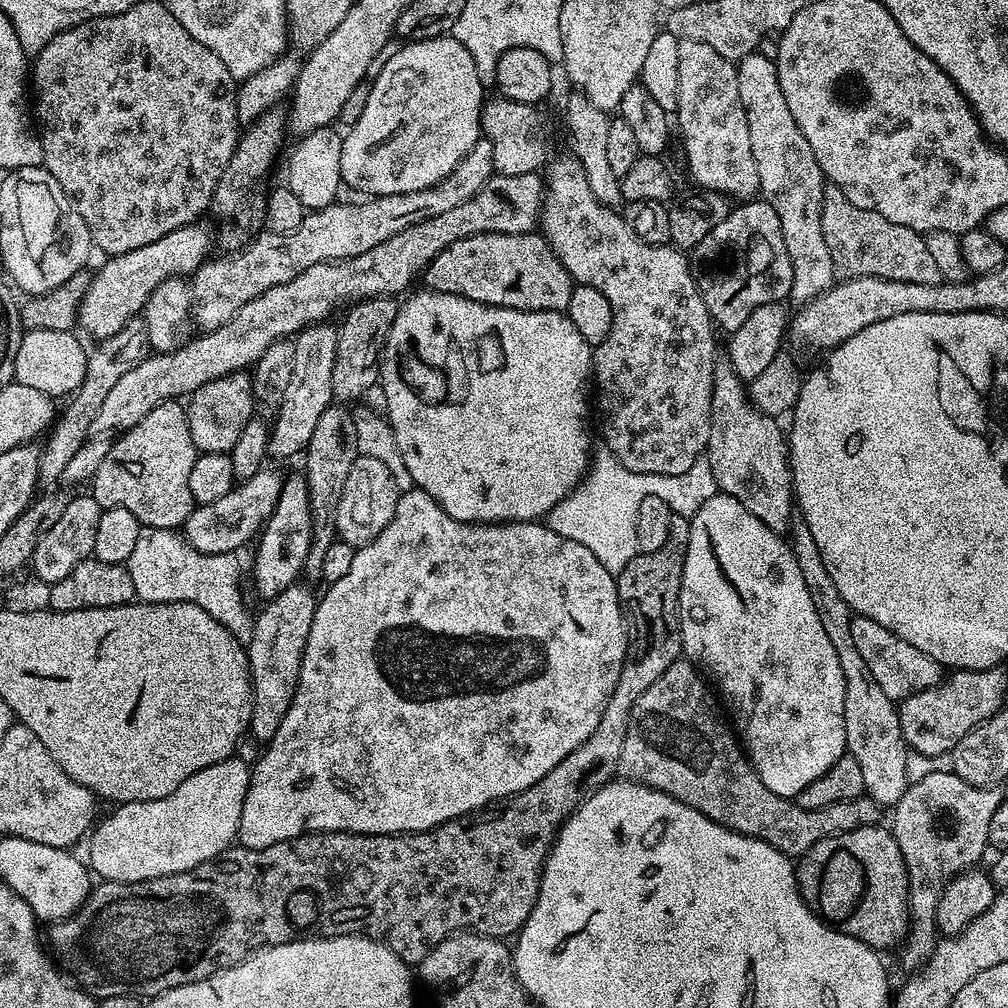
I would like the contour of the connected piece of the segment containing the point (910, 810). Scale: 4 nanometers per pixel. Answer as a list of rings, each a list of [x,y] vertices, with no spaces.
[[[936,772],[927,774],[918,782],[909,783],[908,789],[902,798],[891,809],[892,824],[890,831],[892,837],[898,842],[898,850],[902,850],[902,858],[908,875],[908,911],[910,913],[910,927],[908,935],[903,941],[900,952],[900,964],[907,970],[921,968],[938,943],[936,931],[936,911],[938,902],[944,893],[944,885],[953,876],[977,867],[976,864],[984,856],[984,851],[989,851],[988,835],[990,834],[990,818],[994,810],[998,810],[1002,793],[999,787],[979,788],[962,778],[956,772]]]

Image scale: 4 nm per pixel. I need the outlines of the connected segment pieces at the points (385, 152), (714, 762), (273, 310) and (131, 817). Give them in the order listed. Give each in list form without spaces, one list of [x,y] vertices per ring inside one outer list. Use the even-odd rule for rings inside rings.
[[[451,34],[436,36],[430,40],[413,40],[400,47],[394,58],[386,64],[382,74],[378,74],[376,80],[371,81],[369,97],[366,101],[366,108],[358,122],[343,133],[342,139],[342,162],[340,163],[340,178],[345,185],[348,184],[356,192],[368,192],[369,197],[389,196],[390,194],[410,194],[412,190],[426,190],[432,188],[438,181],[444,180],[462,162],[462,158],[467,152],[482,139],[482,129],[480,127],[480,113],[484,111],[486,103],[486,88],[479,81],[478,72],[475,70],[474,58],[466,46],[456,41]]]
[[[681,658],[674,661],[670,670],[666,670],[666,674],[662,674],[662,678],[658,678],[658,682],[654,682],[654,686],[650,686],[650,690],[646,690],[646,694],[638,698],[638,702],[634,702],[634,710],[630,714],[630,722],[626,730],[626,742],[622,742],[618,769],[621,777],[638,784],[645,784],[648,788],[657,788],[660,792],[681,800],[686,806],[698,810],[716,824],[721,824],[722,827],[743,836],[752,836],[756,840],[766,842],[789,858],[803,856],[810,850],[810,846],[822,842],[822,838],[846,834],[850,830],[859,828],[870,828],[881,823],[881,805],[875,804],[866,794],[850,802],[836,802],[834,806],[822,806],[822,810],[806,810],[789,797],[774,794],[752,767],[729,721],[725,717],[725,721],[720,717],[721,705],[710,684],[708,689],[707,683],[709,684],[709,681],[701,675],[697,665]]]
[[[540,172],[521,176],[494,174],[474,198],[386,238],[386,242],[374,246],[374,250],[366,250],[366,254],[350,256],[347,260],[324,260],[307,267],[290,282],[271,287],[258,298],[246,302],[230,322],[212,332],[201,333],[194,339],[191,337],[174,351],[146,356],[106,394],[97,417],[91,422],[90,434],[109,435],[114,430],[130,429],[159,404],[189,397],[216,378],[251,367],[278,338],[297,335],[305,327],[327,321],[335,308],[343,309],[353,302],[372,297],[395,297],[396,292],[407,293],[434,258],[438,258],[442,250],[454,246],[454,242],[462,242],[462,238],[487,232],[536,232],[545,195],[546,180]]]
[[[239,758],[223,760],[214,766],[206,766],[206,770],[198,770],[198,774],[186,778],[186,782],[166,798],[119,805],[115,809],[117,812],[110,813],[104,821],[101,819],[90,833],[86,860],[91,871],[95,875],[97,872],[104,882],[116,880],[120,884],[133,884],[163,875],[190,872],[204,866],[207,860],[215,861],[237,839],[249,775],[249,765],[244,765]]]

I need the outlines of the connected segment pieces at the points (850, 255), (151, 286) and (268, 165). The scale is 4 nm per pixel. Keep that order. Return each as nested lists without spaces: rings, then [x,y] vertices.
[[[835,186],[824,189],[822,234],[826,234],[830,258],[841,277],[873,276],[894,282],[918,282],[922,286],[941,283],[938,262],[934,262],[921,233],[898,226],[898,222],[890,222],[890,218],[882,218],[874,210],[854,206]]]
[[[203,223],[187,224],[178,230],[170,230],[158,242],[150,242],[150,246],[138,246],[138,250],[130,250],[126,254],[107,257],[104,265],[97,270],[88,281],[88,289],[80,303],[78,324],[85,328],[90,335],[96,336],[97,341],[105,340],[110,334],[118,334],[133,318],[139,317],[144,310],[144,304],[160,283],[172,277],[183,277],[186,272],[195,273],[209,259],[208,247],[212,244],[212,236],[203,228]]]
[[[280,106],[269,108],[253,124],[243,129],[236,142],[236,152],[230,158],[218,186],[212,191],[211,215],[220,219],[220,236],[226,243],[236,244],[232,246],[243,245],[249,237],[261,231],[264,213],[256,204],[256,187],[263,182],[264,175],[275,166],[276,159],[280,156],[284,132],[286,136],[288,128],[288,116],[285,109],[284,112],[282,109]]]

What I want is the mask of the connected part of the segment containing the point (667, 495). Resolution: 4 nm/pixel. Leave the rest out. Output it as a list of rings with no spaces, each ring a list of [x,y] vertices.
[[[600,446],[591,457],[584,479],[553,506],[547,514],[546,523],[554,534],[562,534],[562,538],[570,538],[570,542],[586,546],[586,550],[590,550],[590,554],[594,554],[608,572],[619,574],[626,570],[626,562],[638,555],[636,527],[642,498],[662,498],[672,513],[691,518],[717,492],[714,470],[710,470],[707,458],[696,460],[686,474],[638,474],[634,470],[626,470],[626,466],[618,462],[607,446]]]

